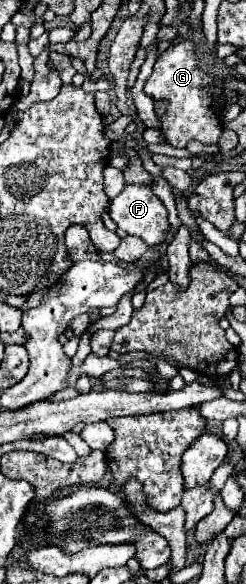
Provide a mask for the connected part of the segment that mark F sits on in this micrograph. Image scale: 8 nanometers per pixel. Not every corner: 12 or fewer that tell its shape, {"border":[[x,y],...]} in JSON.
{"border":[[127,183],[109,201],[119,229],[149,247],[169,233],[167,209],[149,185]]}

